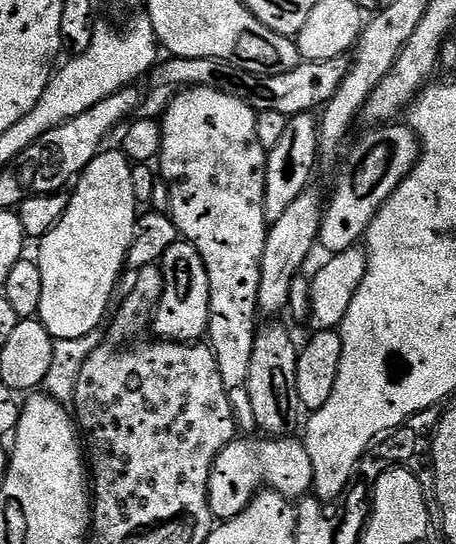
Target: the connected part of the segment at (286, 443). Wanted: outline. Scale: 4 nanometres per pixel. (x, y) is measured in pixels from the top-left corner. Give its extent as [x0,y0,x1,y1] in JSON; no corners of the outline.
[209,437,315,520]

